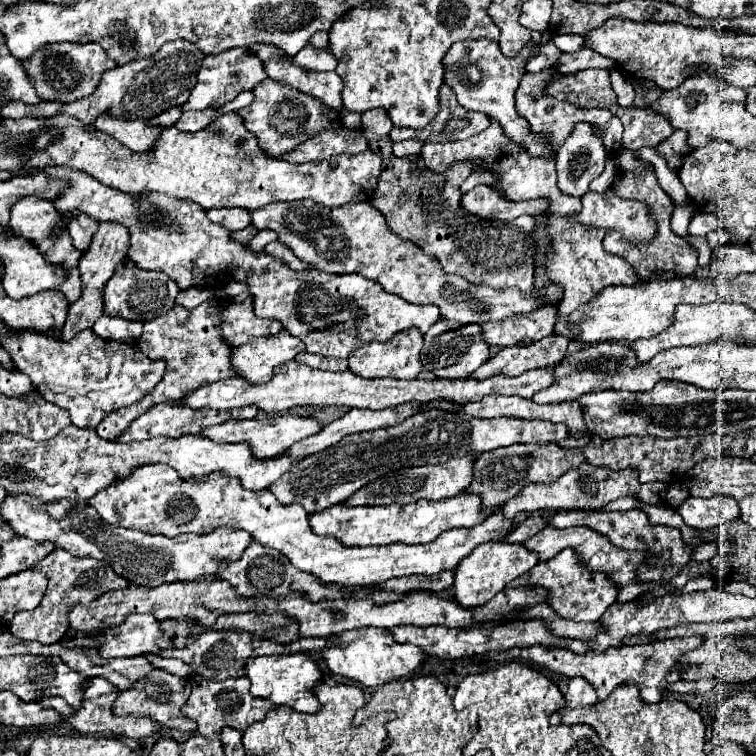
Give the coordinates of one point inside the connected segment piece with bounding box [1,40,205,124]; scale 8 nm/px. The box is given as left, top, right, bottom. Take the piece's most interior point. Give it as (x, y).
(143, 88)

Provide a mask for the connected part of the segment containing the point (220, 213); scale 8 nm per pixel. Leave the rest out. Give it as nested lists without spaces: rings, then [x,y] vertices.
[[[221,208],[221,210],[207,210],[207,216],[211,222],[215,224],[221,224],[229,230],[241,230],[241,228],[247,228],[251,224],[251,216],[249,216],[249,210],[245,208]]]

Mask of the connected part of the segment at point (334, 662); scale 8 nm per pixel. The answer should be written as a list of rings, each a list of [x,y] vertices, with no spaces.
[[[359,628],[329,638],[333,646],[329,646],[329,650],[323,650],[323,658],[327,660],[329,670],[367,688],[379,688],[391,680],[409,678],[429,658],[429,654],[425,654],[419,646],[393,642],[393,638],[389,638],[389,634],[381,628]]]

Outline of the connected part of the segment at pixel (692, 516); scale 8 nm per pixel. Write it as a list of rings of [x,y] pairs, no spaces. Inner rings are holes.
[[[713,496],[713,498],[689,498],[681,508],[679,514],[689,528],[695,530],[709,530],[723,526],[727,522],[739,520],[739,504],[729,496]]]

